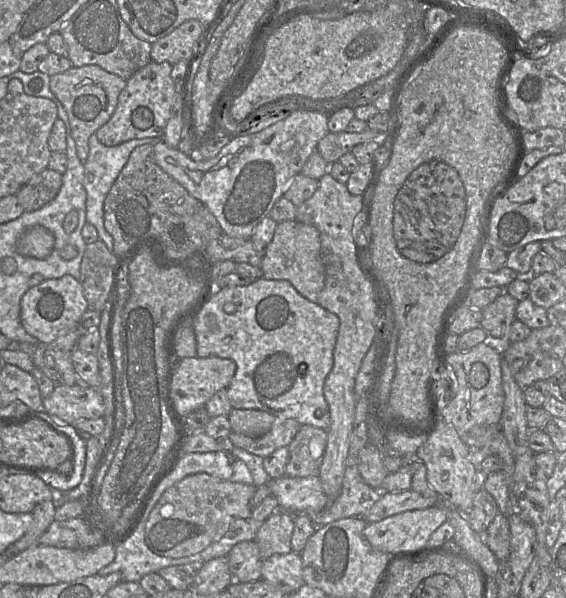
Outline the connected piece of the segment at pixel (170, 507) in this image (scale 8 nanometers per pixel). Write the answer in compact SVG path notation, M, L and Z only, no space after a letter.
M207 473L188 476L168 488L151 511L145 542L155 553L171 558L197 554L219 541L238 518L251 518L253 484L223 480Z

